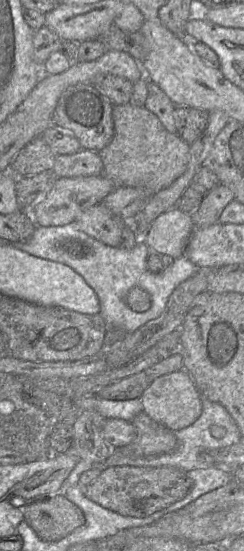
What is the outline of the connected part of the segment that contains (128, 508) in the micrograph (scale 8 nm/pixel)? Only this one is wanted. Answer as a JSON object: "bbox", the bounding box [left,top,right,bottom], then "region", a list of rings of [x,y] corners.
{"bbox":[83,465,192,518],"region":[[[119,465],[102,468],[97,478],[83,487],[86,496],[123,516],[145,518],[183,499],[192,488],[187,471],[173,466]]]}

